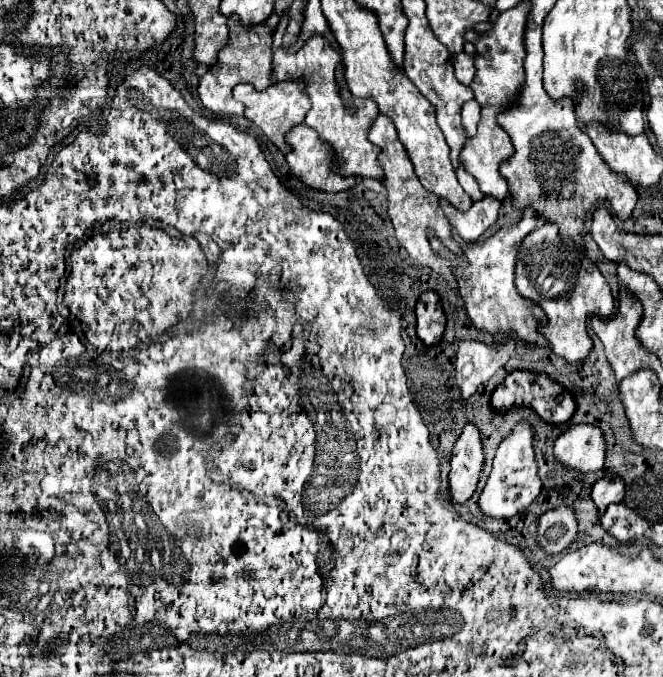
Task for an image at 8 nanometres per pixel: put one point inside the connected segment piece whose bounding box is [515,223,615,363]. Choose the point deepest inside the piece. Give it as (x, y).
(568, 286)

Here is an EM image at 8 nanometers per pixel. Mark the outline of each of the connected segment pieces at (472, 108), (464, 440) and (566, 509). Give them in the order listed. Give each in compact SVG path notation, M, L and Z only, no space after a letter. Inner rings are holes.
M475 99L469 100L462 105L461 117L465 132L469 137L477 132L477 125L480 120L481 107Z
M467 423L451 455L449 485L453 501L465 503L473 495L479 483L479 475L483 471L483 461L485 455L483 455L481 431L473 423Z
M561 505L541 515L537 541L549 555L565 551L577 539L577 519L569 505Z

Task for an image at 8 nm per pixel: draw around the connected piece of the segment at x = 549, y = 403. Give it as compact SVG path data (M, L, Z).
M511 371L505 381L495 389L493 397L491 397L493 407L499 407L499 411L507 411L507 407L531 407L537 411L537 415L553 425L561 425L567 423L571 419L571 415L575 413L575 397L563 389L559 383L551 381L549 375L545 373L537 373L537 371Z

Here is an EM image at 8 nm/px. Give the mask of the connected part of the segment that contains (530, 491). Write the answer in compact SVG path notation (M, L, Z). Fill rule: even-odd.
M517 423L507 435L495 455L493 461L493 471L487 479L487 485L481 493L479 507L485 515L489 517L499 517L499 519L511 519L513 515L525 511L541 493L541 479L537 473L537 461L535 461L535 451L533 451L533 441L535 433L531 423Z

